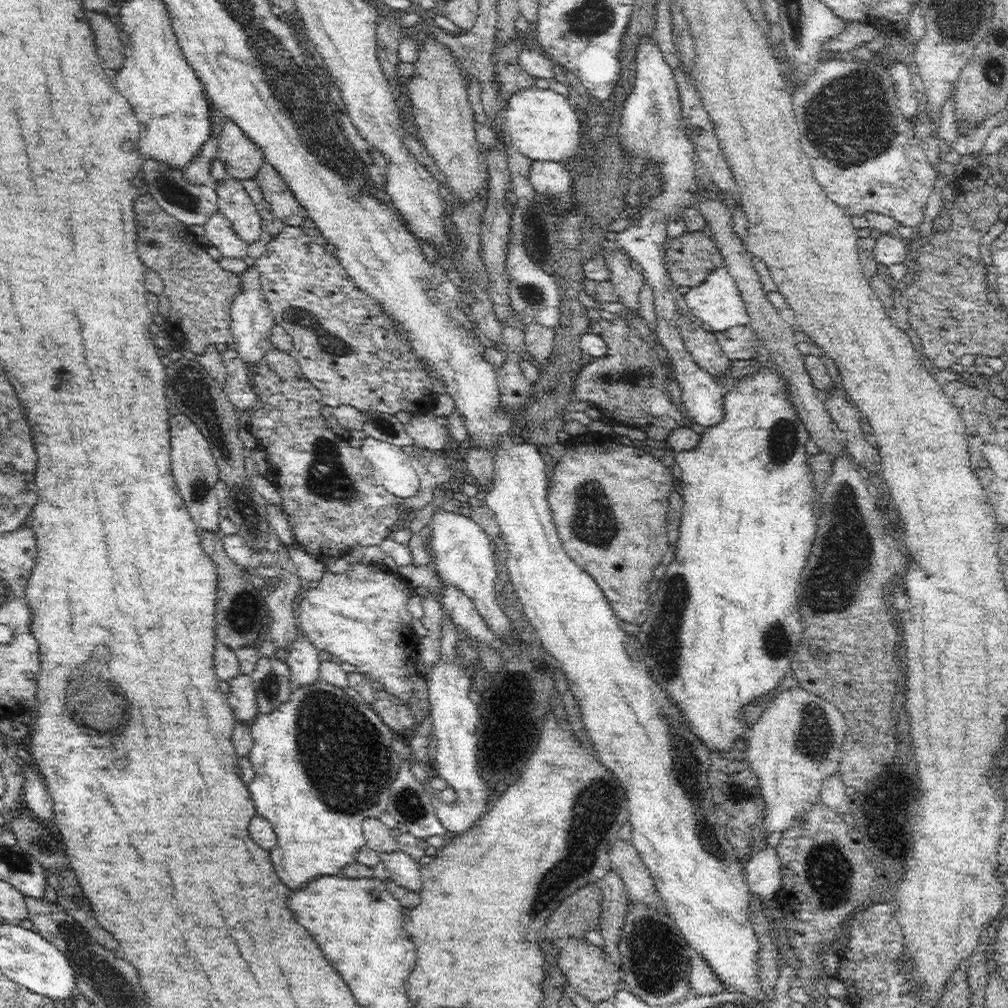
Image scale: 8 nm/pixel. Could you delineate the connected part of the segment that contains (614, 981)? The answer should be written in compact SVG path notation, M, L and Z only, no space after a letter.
M569 941L560 945L557 964L568 986L593 1006L610 1002L618 990L626 988L617 964L604 950L587 941Z

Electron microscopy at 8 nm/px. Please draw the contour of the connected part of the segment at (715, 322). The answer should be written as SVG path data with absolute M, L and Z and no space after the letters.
M725 266L710 269L704 280L696 288L692 288L692 292L688 292L684 297L692 314L708 324L714 331L749 324L748 309L744 297L742 297L742 291L740 291L734 276Z

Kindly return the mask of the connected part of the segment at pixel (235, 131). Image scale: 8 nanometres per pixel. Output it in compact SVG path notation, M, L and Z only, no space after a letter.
M228 120L222 126L219 133L218 154L217 158L223 162L226 172L232 177L239 179L252 178L265 160L265 154L262 147L258 146L252 137L248 136L238 123L234 120Z

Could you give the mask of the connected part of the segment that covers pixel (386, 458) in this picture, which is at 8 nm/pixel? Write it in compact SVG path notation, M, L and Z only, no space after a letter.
M372 437L363 440L362 453L379 487L406 503L419 492L420 480L401 448Z

